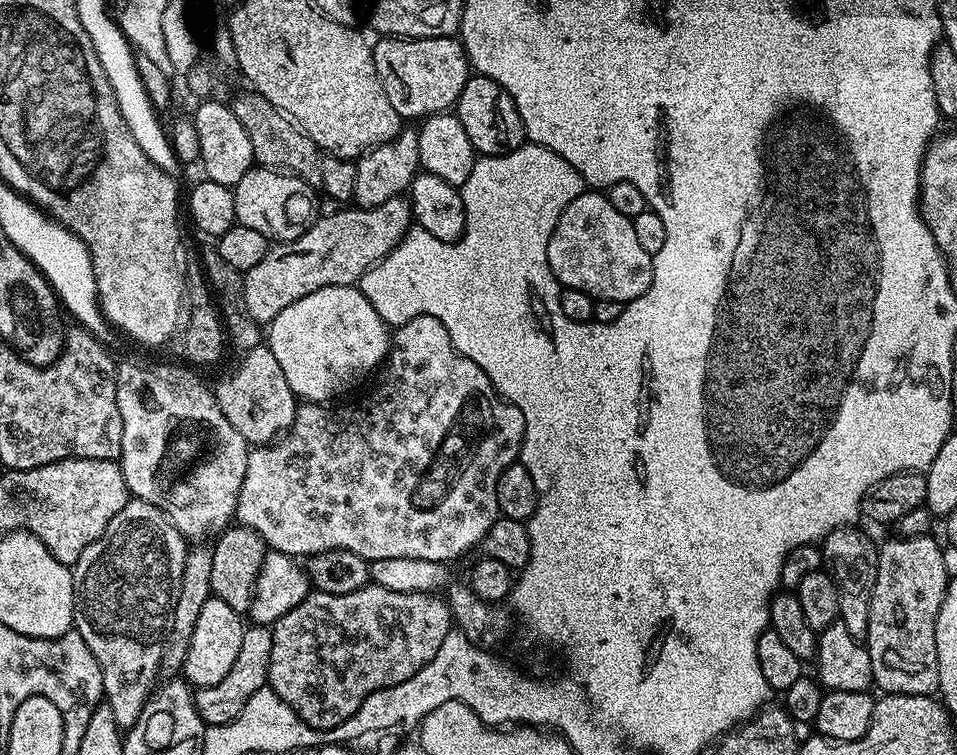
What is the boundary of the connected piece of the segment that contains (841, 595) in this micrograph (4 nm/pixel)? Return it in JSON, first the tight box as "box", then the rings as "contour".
{"box":[822,526,878,638],"contour":[[[845,526],[836,528],[829,532],[822,541],[822,564],[826,569],[832,581],[836,583],[838,590],[838,617],[839,623],[846,626],[846,630],[850,630],[850,634],[854,634],[858,638],[867,637],[868,623],[870,622],[870,598],[874,590],[874,582],[876,581],[876,561],[878,559],[878,548],[872,540],[864,532],[859,532],[856,526]]]}

